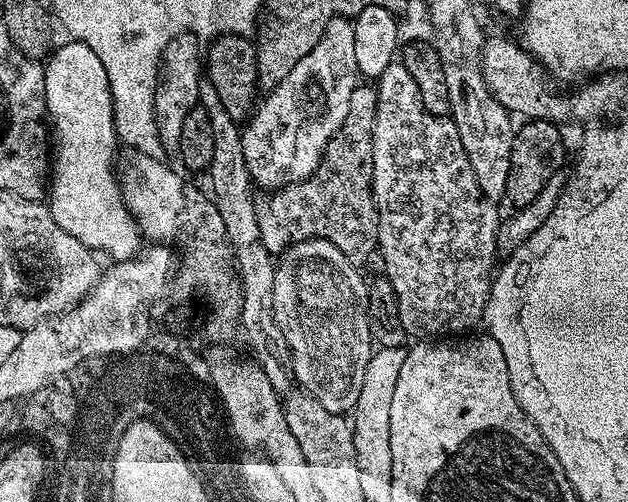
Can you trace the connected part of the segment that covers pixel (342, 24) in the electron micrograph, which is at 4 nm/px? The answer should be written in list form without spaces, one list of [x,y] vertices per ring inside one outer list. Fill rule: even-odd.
[[[334,17],[328,22],[316,48],[312,48],[276,88],[267,91],[263,104],[261,101],[255,107],[243,125],[241,147],[244,148],[245,167],[251,181],[257,187],[260,185],[267,190],[275,190],[313,175],[322,162],[327,144],[344,124],[349,101],[359,84],[353,21]],[[312,80],[324,94],[324,108],[308,110],[307,96]]]

